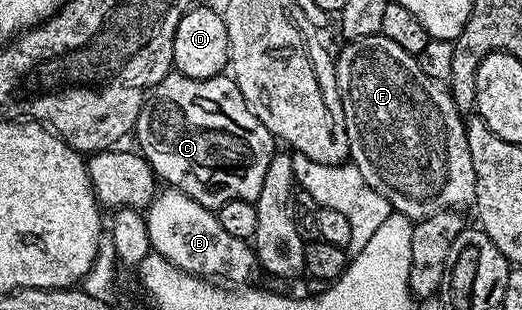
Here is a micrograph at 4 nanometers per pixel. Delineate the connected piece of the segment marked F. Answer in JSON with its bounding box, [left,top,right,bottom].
[334,34,476,222]

